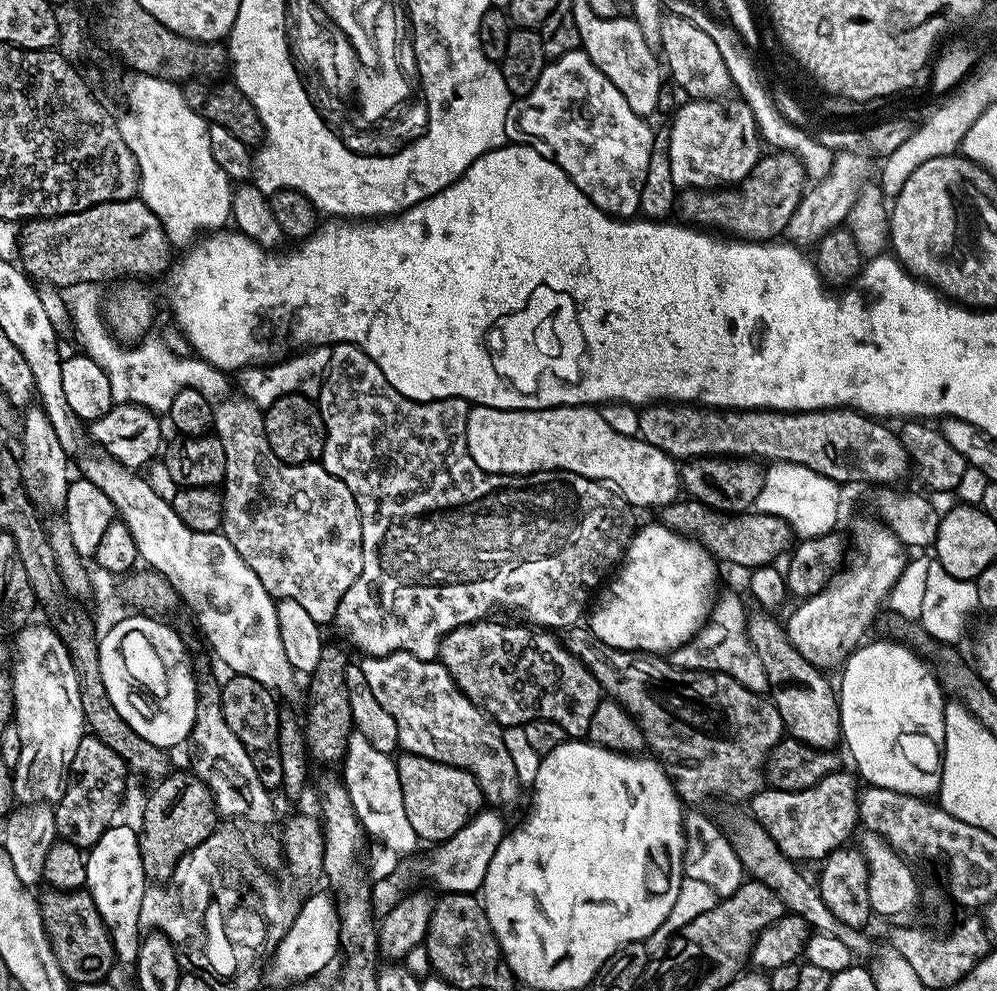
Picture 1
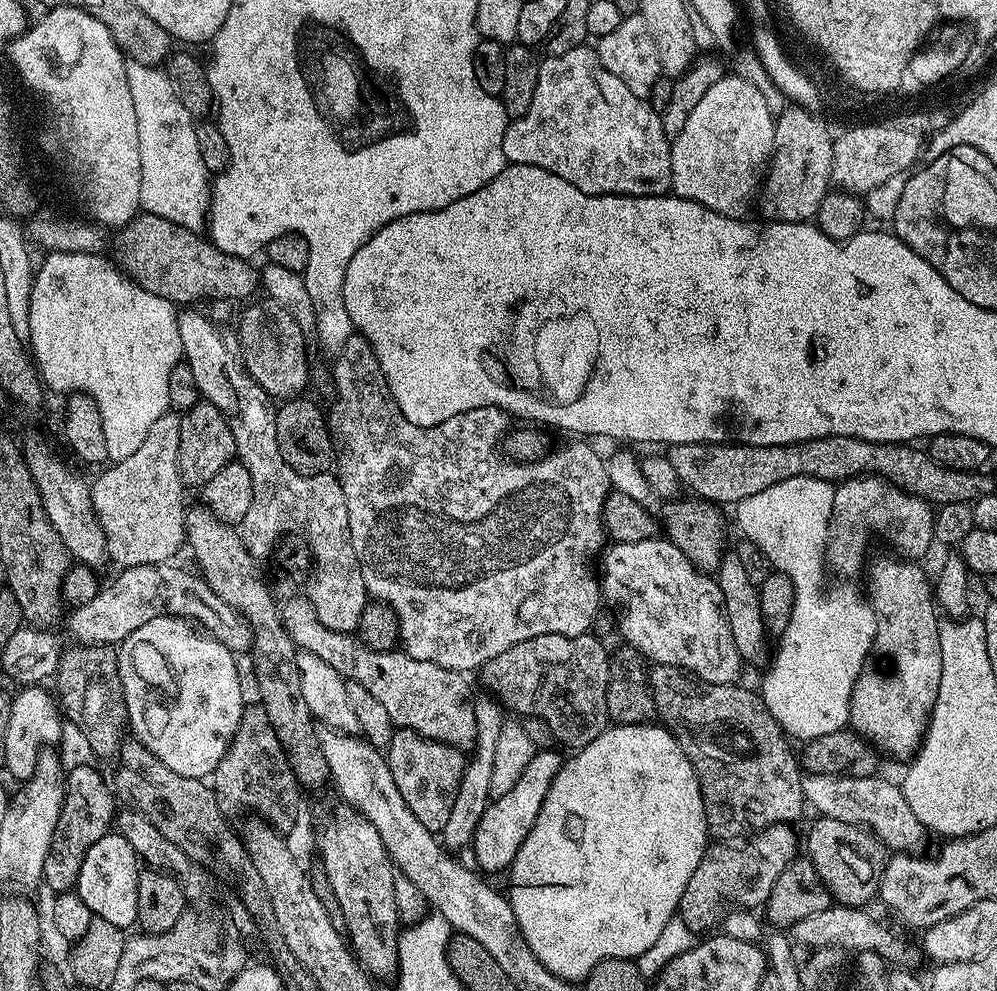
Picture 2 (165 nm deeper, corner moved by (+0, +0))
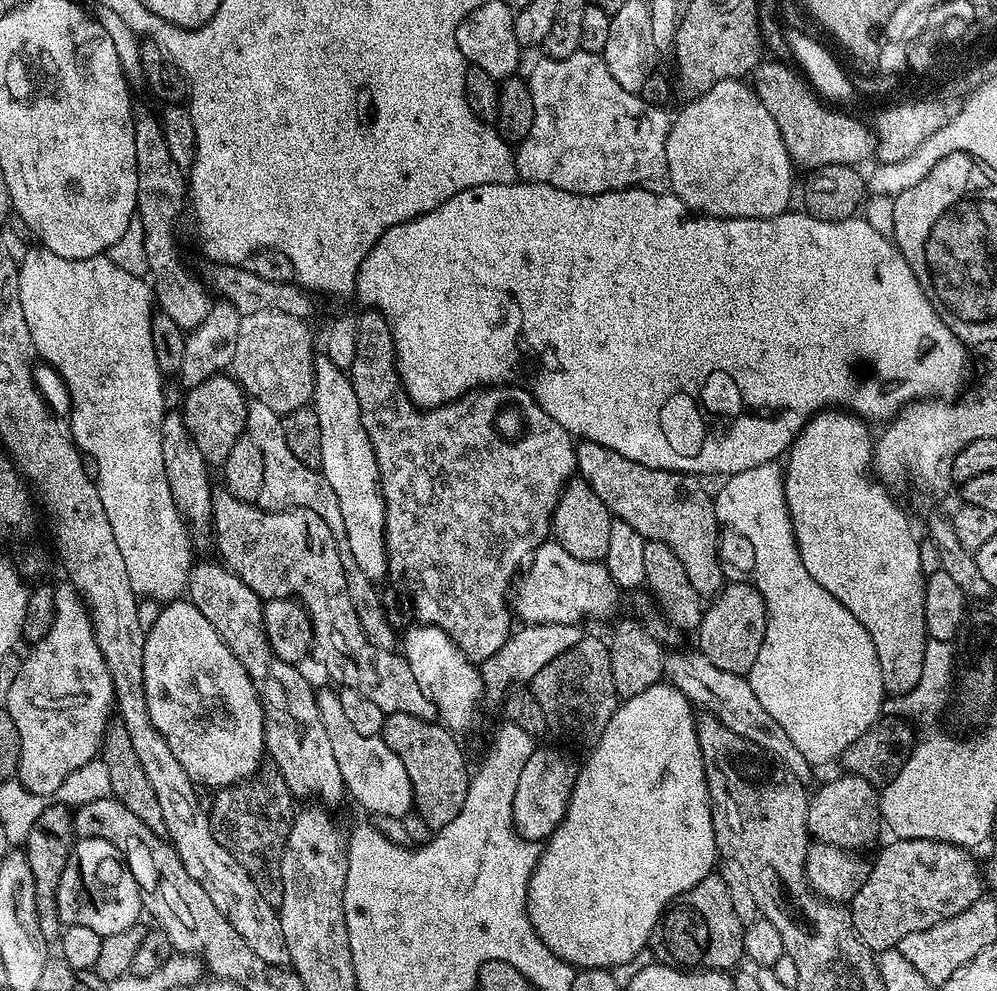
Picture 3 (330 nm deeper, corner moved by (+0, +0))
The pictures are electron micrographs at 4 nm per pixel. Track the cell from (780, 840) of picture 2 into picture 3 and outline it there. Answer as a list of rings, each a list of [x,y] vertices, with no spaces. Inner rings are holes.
[[[713,874],[702,878],[698,886],[686,890],[681,896],[677,896],[668,905],[665,913],[660,918],[658,925],[658,940],[664,947],[664,952],[673,965],[685,970],[699,970],[701,968],[718,968],[721,970],[732,970],[737,967],[736,963],[744,956],[744,931],[742,924],[735,913],[734,903],[731,902],[732,888],[719,874]]]

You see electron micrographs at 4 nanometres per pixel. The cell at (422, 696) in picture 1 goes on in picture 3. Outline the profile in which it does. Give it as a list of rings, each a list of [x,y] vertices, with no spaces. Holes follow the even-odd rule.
[[[220,490],[212,497],[211,531],[216,531],[216,546],[220,550],[219,559],[227,567],[258,594],[261,600],[274,598],[295,598],[304,605],[312,623],[312,650],[324,672],[340,688],[358,690],[358,694],[366,694],[370,702],[378,705],[378,710],[385,714],[414,714],[414,718],[436,720],[438,713],[436,704],[422,690],[418,678],[414,678],[414,670],[408,661],[396,650],[378,650],[370,638],[366,638],[366,630],[362,630],[362,622],[358,622],[358,614],[354,610],[354,602],[350,598],[348,579],[344,573],[344,556],[336,549],[338,538],[330,534],[330,526],[314,510],[309,508],[285,508],[269,510],[260,507],[259,503],[234,498],[227,490]]]

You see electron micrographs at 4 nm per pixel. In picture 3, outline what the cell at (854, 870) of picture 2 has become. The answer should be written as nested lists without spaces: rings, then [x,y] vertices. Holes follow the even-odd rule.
[[[839,774],[828,780],[817,792],[811,793],[808,802],[808,834],[813,841],[849,850],[868,848],[882,832],[880,818],[880,792],[877,785],[866,778]]]

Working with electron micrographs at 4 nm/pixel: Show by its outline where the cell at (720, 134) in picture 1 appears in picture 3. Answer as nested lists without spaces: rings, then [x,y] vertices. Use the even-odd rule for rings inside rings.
[[[724,79],[712,86],[704,95],[697,96],[694,100],[689,101],[679,112],[678,116],[674,116],[668,129],[666,140],[666,158],[668,168],[668,181],[671,193],[679,197],[686,205],[689,211],[693,211],[699,215],[714,216],[720,219],[741,219],[741,220],[757,220],[766,217],[778,216],[789,209],[792,198],[792,171],[794,165],[789,158],[789,152],[786,150],[785,142],[782,141],[781,131],[778,130],[778,124],[771,117],[769,110],[763,106],[761,99],[758,98],[755,89],[749,83],[741,79]]]

